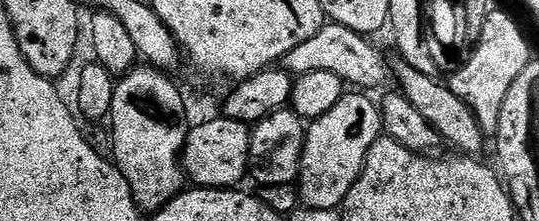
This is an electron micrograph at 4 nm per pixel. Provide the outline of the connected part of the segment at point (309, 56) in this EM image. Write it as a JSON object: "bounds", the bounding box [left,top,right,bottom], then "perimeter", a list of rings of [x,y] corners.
{"bounds":[284,22,391,89],"perimeter":[[[326,22],[319,34],[307,38],[307,42],[299,42],[295,50],[284,56],[284,71],[298,77],[303,74],[315,74],[315,70],[327,70],[330,74],[339,74],[339,78],[354,89],[377,88],[385,79],[390,79],[391,73],[383,52],[381,56],[380,50],[365,40],[368,39],[360,32],[342,24]]]}

